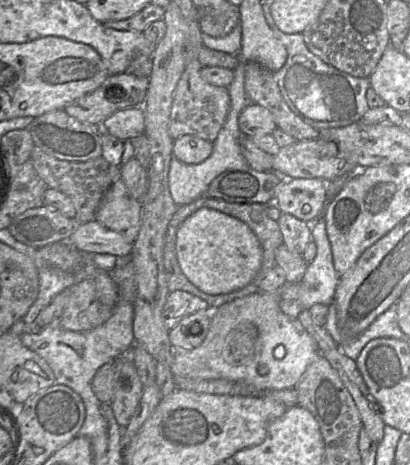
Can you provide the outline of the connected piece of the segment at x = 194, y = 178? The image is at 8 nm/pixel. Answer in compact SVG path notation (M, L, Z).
M241 61L233 70L233 81L227 87L230 96L230 111L216 140L213 142L211 155L199 164L186 164L173 155L171 157L168 184L171 197L177 206L189 204L206 195L210 183L225 170L230 168L248 168L249 166L240 148L240 138L243 134L238 124L238 117L241 111L250 104L244 88L244 63Z

